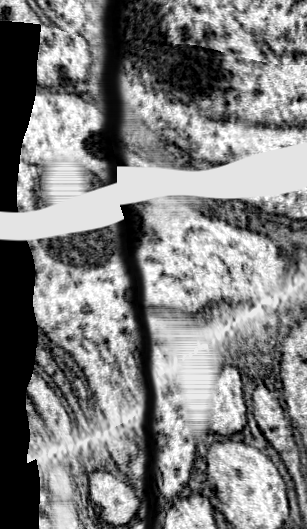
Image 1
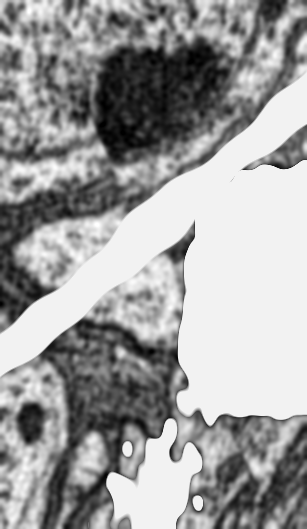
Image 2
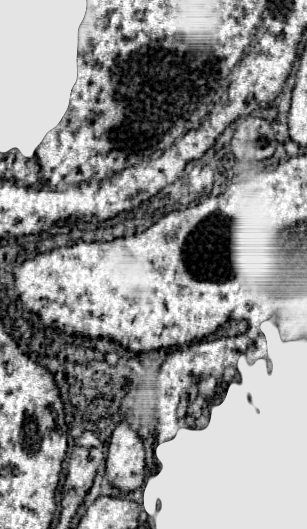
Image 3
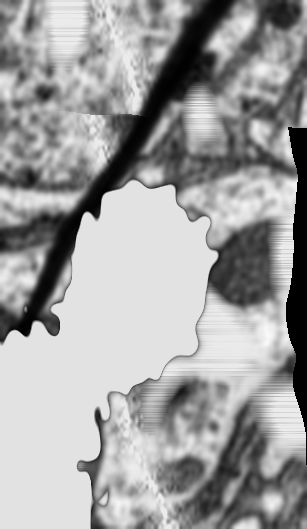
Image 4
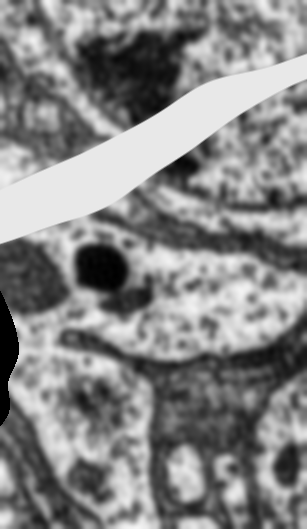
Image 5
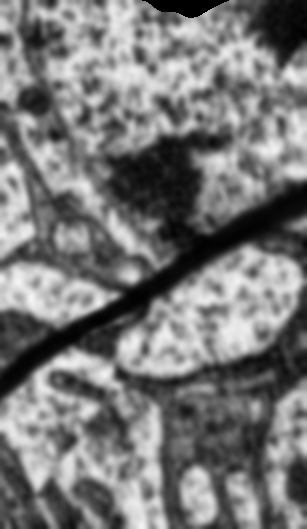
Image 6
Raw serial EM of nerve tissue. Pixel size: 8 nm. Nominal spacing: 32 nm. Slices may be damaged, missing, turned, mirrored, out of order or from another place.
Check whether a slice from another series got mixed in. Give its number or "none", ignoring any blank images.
none

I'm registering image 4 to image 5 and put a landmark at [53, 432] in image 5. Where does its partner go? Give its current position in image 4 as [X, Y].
[217, 422]

